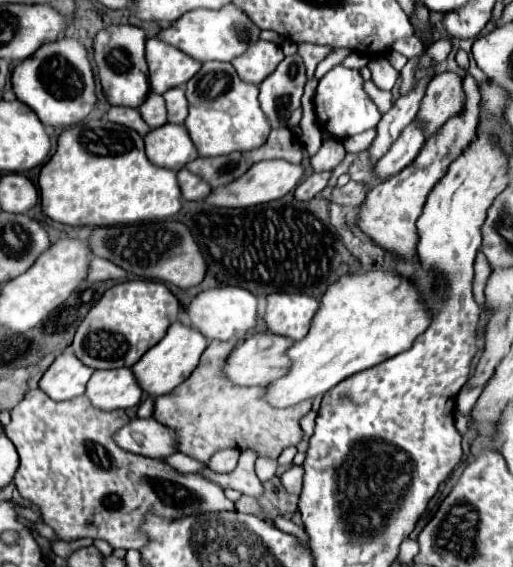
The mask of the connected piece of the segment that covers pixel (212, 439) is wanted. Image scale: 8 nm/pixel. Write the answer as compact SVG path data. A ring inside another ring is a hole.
M239 338L227 340L227 342L213 340L203 352L195 372L183 384L179 384L175 392L155 398L153 418L157 422L163 422L163 426L175 432L177 450L181 454L187 454L203 464L207 464L211 456L223 448L255 450L259 458L275 460L289 446L289 442L291 446L295 446L303 438L299 420L311 410L311 400L301 402L295 408L275 410L275 412L265 402L259 402L259 408L257 408L257 394L263 396L263 390L239 388L231 384L221 372L225 358L229 356L229 352L235 348L237 342Z

